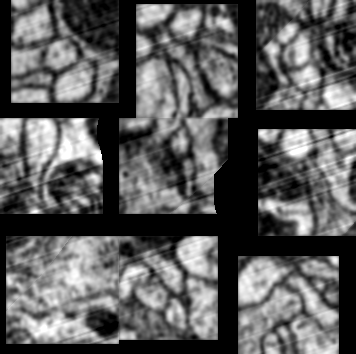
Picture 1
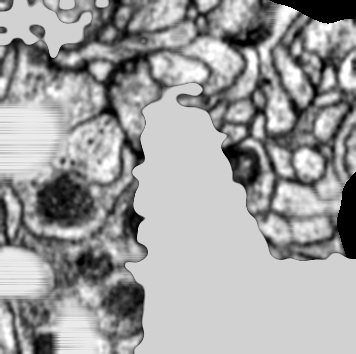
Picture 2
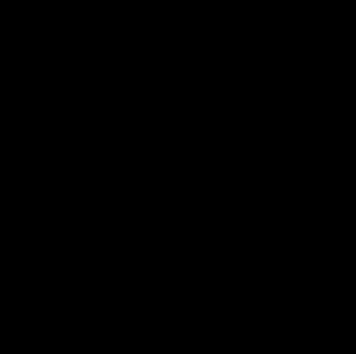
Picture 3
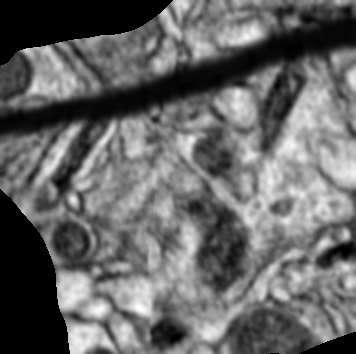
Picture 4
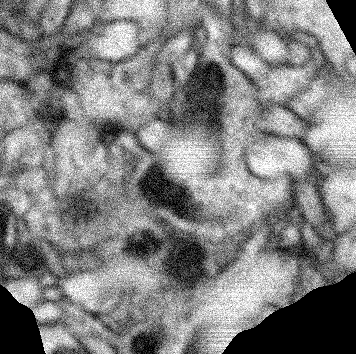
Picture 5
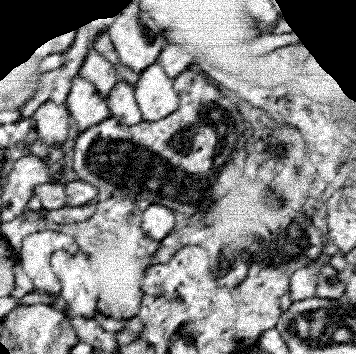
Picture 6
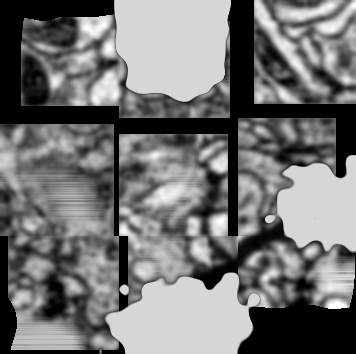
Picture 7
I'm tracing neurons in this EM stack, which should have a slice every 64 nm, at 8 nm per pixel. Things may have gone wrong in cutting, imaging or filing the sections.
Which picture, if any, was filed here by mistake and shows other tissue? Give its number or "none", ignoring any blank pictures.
none

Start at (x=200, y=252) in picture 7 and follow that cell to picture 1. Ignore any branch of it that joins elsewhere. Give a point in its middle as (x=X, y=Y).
(x=295, y=142)

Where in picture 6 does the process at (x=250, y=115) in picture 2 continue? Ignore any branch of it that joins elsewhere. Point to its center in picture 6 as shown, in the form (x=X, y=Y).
(x=53, y=196)

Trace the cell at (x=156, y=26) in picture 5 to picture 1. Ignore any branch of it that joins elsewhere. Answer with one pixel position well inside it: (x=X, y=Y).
(x=191, y=252)

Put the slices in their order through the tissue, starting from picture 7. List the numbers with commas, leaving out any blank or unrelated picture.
7, 4, 5, 2, 6, 1

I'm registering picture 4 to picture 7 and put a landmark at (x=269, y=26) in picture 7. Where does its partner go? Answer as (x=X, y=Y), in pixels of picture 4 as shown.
(x=64, y=141)

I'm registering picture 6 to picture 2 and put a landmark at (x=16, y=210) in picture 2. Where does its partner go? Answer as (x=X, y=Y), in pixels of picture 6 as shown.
(x=310, y=266)

